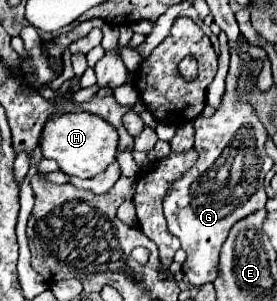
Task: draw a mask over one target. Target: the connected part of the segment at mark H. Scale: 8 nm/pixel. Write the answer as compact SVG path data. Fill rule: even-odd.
M68 112L50 118L44 124L40 136L42 156L56 160L64 174L78 178L94 178L96 174L104 172L106 166L110 166L116 160L116 144L118 144L116 130L100 116L88 112Z

